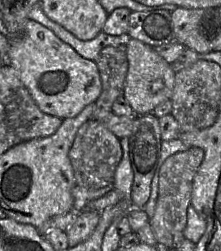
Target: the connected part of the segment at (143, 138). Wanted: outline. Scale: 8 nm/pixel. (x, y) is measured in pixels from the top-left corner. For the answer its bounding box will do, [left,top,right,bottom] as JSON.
[129,113,161,209]

